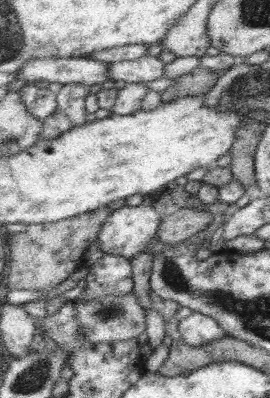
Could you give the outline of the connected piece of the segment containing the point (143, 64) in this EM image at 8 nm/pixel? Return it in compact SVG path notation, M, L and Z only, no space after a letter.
M159 56L111 64L110 79L113 81L125 81L127 84L146 83L161 78L167 78L167 65Z

